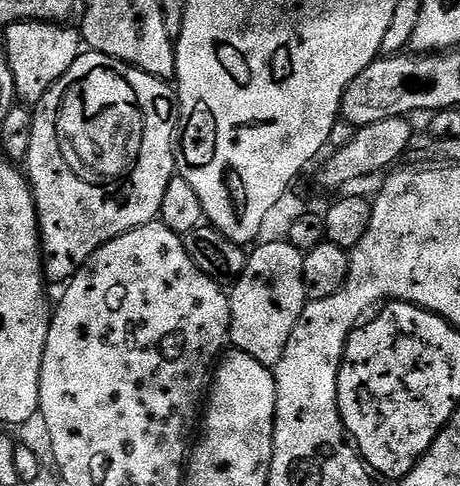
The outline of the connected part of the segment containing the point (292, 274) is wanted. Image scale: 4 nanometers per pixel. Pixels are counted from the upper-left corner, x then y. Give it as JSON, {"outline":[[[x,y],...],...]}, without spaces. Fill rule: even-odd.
{"outline":[[[286,241],[262,243],[260,242],[254,248],[255,252],[252,250],[248,254],[245,273],[241,273],[239,280],[230,288],[231,334],[229,339],[234,350],[249,353],[253,361],[261,361],[261,365],[274,369],[277,361],[281,361],[281,357],[285,354],[285,345],[289,345],[289,337],[309,300],[303,280],[304,252],[298,251],[292,243]]]}

